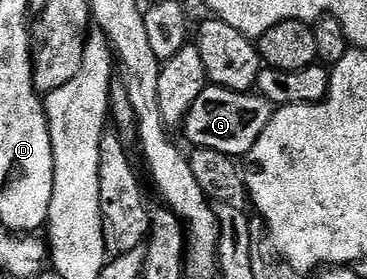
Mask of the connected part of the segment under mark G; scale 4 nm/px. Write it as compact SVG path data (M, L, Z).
M209 84L203 92L199 92L185 113L185 138L193 148L214 149L230 156L245 156L268 124L270 113L271 104L256 92L228 90Z

